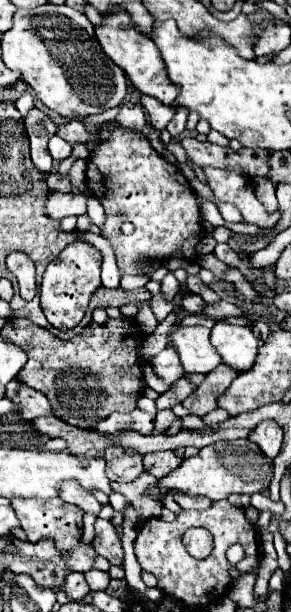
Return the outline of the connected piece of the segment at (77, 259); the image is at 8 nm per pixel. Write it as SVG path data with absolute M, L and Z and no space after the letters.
M73 243L73 247L67 247L55 261L49 263L41 283L41 307L55 329L73 329L81 323L91 295L101 285L99 273L101 253L89 243Z

